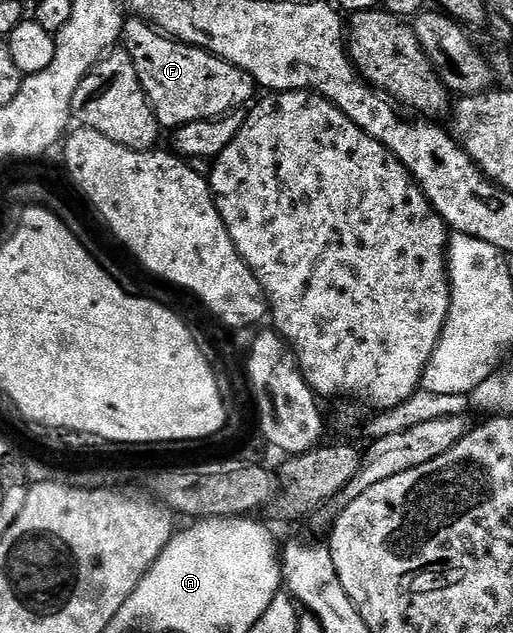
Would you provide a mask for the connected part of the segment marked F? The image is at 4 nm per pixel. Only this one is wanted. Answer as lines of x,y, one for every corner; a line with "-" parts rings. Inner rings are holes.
136,16
125,23
123,49
135,60
135,72
139,72
139,80
153,105
158,127
165,129
166,126
166,131
172,132
192,122
224,118
240,111
240,106
248,107
258,97
256,80
243,68
203,48
170,38

